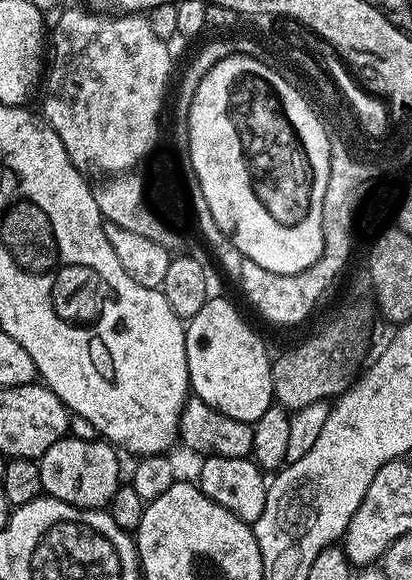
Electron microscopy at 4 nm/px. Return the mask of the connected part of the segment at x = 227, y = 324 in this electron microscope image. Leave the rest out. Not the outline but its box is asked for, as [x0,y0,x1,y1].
[185,297,274,425]

